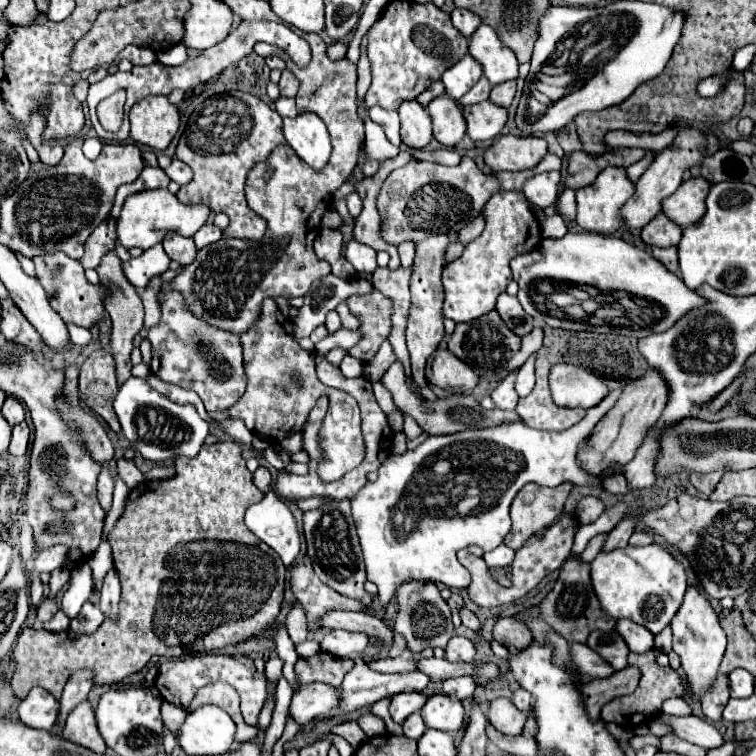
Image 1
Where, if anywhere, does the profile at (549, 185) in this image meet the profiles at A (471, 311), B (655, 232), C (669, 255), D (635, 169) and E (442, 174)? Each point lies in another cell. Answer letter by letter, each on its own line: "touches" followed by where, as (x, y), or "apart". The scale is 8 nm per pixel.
A: touches (524, 195)
B: apart
C: apart
D: apart
E: touches (536, 174)

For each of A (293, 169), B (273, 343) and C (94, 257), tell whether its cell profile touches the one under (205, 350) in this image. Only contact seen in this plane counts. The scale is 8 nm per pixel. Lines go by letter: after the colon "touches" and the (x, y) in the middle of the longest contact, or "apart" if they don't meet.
A: touches (195, 315)
B: touches (244, 373)
C: apart

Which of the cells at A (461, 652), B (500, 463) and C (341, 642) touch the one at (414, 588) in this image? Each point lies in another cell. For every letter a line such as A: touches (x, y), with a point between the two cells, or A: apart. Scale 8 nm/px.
A: touches (449, 639)
B: touches (417, 579)
C: apart

